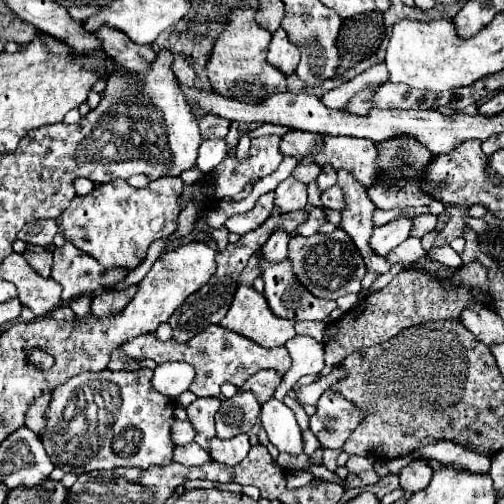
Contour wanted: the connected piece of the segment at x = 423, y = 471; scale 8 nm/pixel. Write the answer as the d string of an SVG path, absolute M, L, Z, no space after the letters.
M412 460L402 472L400 472L400 488L408 494L420 492L430 484L432 468L422 460Z

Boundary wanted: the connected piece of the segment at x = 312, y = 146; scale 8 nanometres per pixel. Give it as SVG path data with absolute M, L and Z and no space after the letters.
M292 130L282 136L278 150L282 156L294 156L294 158L304 158L308 154L314 156L314 164L318 166L332 166L334 170L346 170L350 172L360 186L370 188L374 180L378 180L378 150L374 142L364 140L364 138L350 138L350 136L322 136L322 134L312 134L312 132L298 132Z

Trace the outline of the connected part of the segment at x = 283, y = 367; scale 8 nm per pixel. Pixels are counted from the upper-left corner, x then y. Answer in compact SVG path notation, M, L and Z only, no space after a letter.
M216 324L208 326L204 332L196 334L186 344L180 344L176 340L160 342L154 334L146 334L146 336L138 336L138 338L130 340L128 344L122 346L122 350L132 358L152 358L156 364L164 364L170 360L192 364L196 370L196 378L194 378L190 390L196 396L216 396L216 394L220 394L220 384L224 384L224 382L232 382L236 388L240 388L252 374L256 374L262 368L276 370L284 378L284 374L292 362L288 350L284 346L268 350L268 348L262 348L262 346L254 344L252 340L248 340L240 334L234 334Z

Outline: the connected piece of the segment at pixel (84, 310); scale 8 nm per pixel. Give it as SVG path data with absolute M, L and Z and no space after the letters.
M80 296L78 300L72 300L68 304L76 316L88 316L90 314L90 296Z

